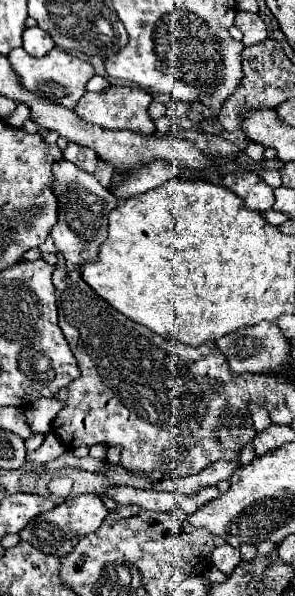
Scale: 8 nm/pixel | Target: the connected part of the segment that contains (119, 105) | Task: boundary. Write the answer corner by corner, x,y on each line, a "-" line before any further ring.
111,86
111,88
107,88
107,92
101,92
101,94
87,92
87,96
83,96
83,100
79,100
79,104
75,106
75,112
85,122
97,124
97,126
107,128
107,130
131,130
131,132
137,132
141,136
151,136
151,134
155,134
155,124
147,114
151,100
153,100
151,94
143,92
143,88

